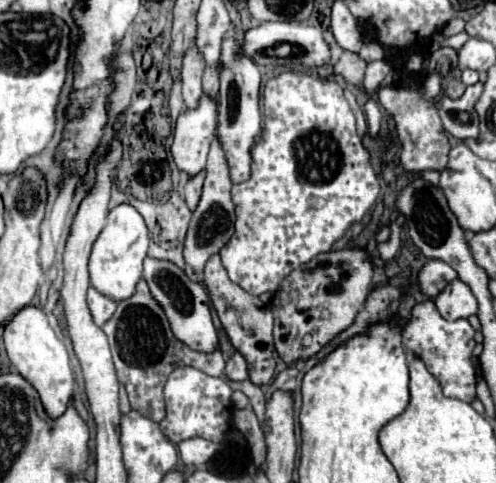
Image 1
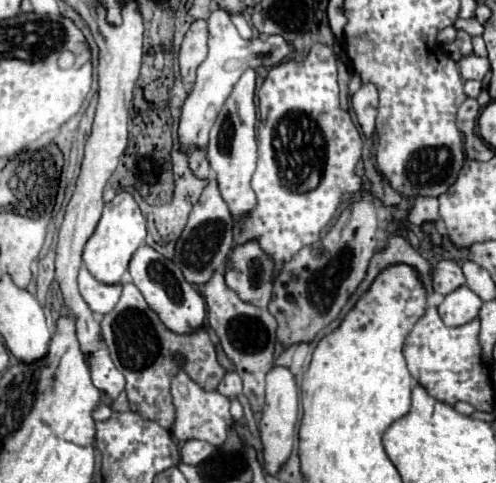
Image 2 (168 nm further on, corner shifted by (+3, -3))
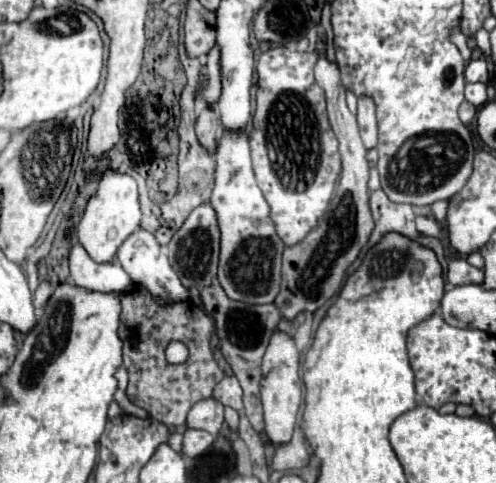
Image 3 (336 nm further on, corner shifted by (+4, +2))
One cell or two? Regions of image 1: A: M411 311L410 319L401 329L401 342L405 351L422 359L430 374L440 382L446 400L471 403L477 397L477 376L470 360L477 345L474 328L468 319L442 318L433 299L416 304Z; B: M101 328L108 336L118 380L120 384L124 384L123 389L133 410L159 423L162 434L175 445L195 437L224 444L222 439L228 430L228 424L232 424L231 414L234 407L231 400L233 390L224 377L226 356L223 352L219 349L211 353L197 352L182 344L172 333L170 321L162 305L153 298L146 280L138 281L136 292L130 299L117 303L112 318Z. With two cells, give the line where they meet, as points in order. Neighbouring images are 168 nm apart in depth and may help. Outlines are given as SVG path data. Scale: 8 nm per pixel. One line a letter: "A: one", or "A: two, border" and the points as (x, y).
A: one
B: two, border (223, 376), (210, 375), (189, 365), (176, 367), (164, 382), (165, 413), (159, 423)

